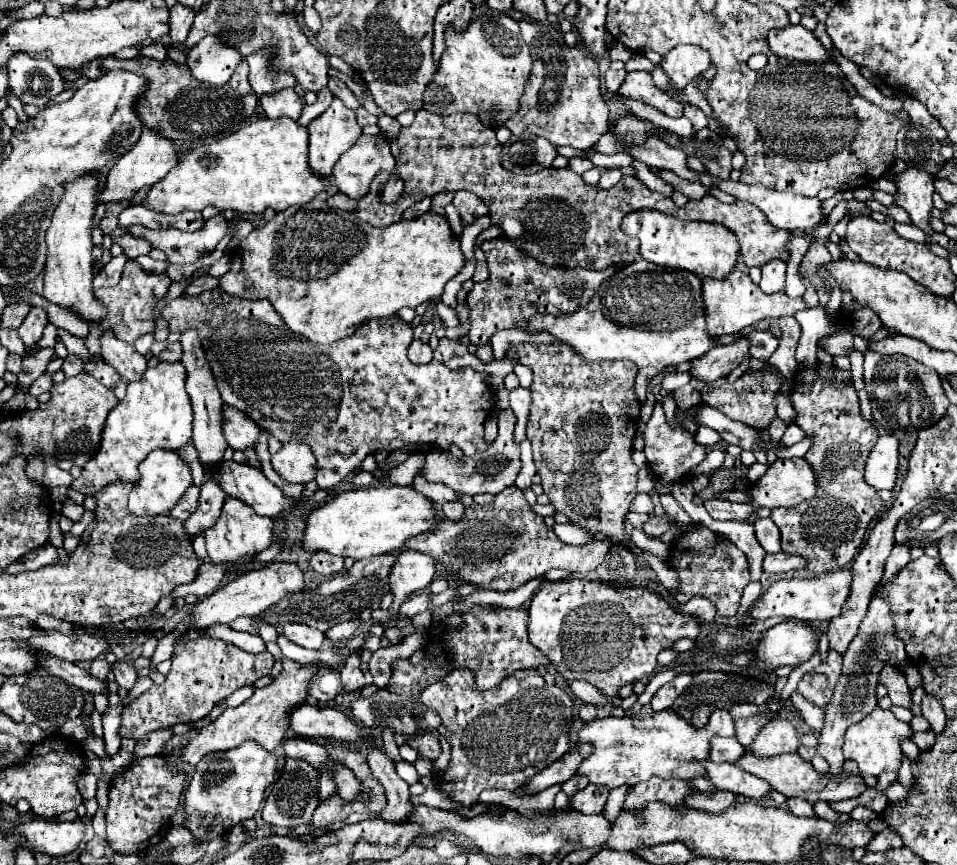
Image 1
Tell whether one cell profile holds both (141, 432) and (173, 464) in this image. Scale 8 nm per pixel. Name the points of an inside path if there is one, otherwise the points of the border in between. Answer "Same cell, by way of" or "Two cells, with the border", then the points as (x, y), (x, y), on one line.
Two cells, with the border (134, 483), (137, 483), (141, 479), (140, 471), (138, 471), (141, 462), (144, 462), (145, 458), (147, 458), (147, 456), (153, 450), (178, 450)

